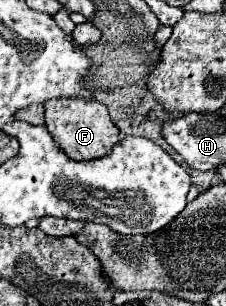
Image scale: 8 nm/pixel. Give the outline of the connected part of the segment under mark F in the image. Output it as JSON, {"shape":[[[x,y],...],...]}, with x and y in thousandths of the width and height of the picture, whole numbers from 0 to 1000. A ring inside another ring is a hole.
{"shape":[[[235,320],[199,333],[199,405],[235,438],[252,477],[296,497],[323,523],[412,523],[465,510],[518,464],[527,425],[491,399],[482,366],[456,340],[394,320]]]}

